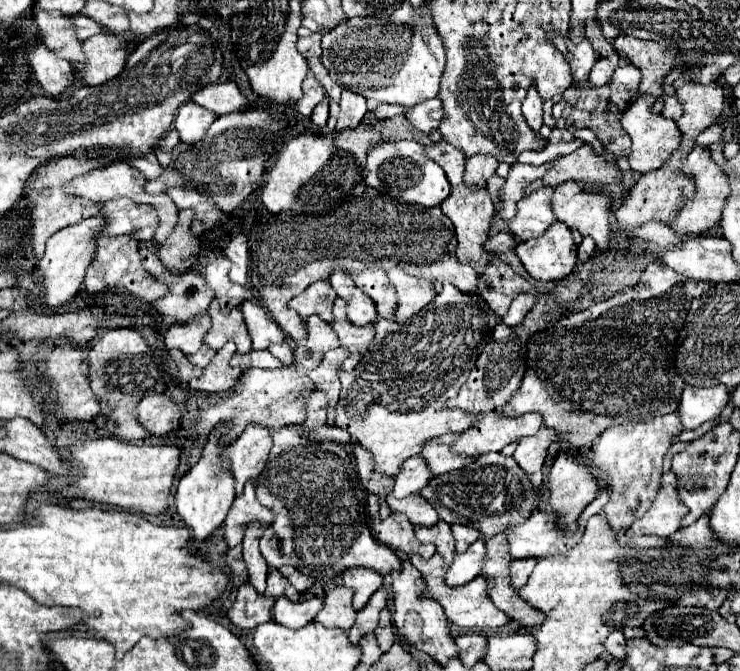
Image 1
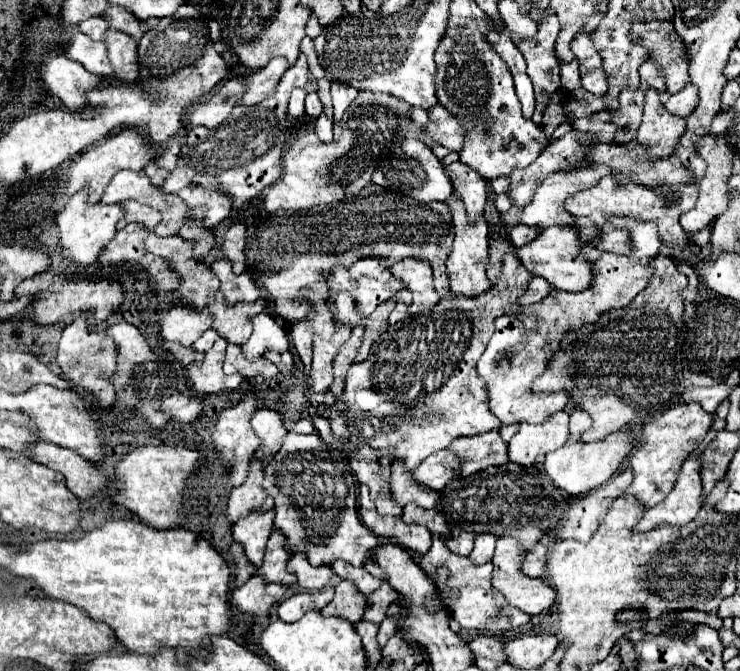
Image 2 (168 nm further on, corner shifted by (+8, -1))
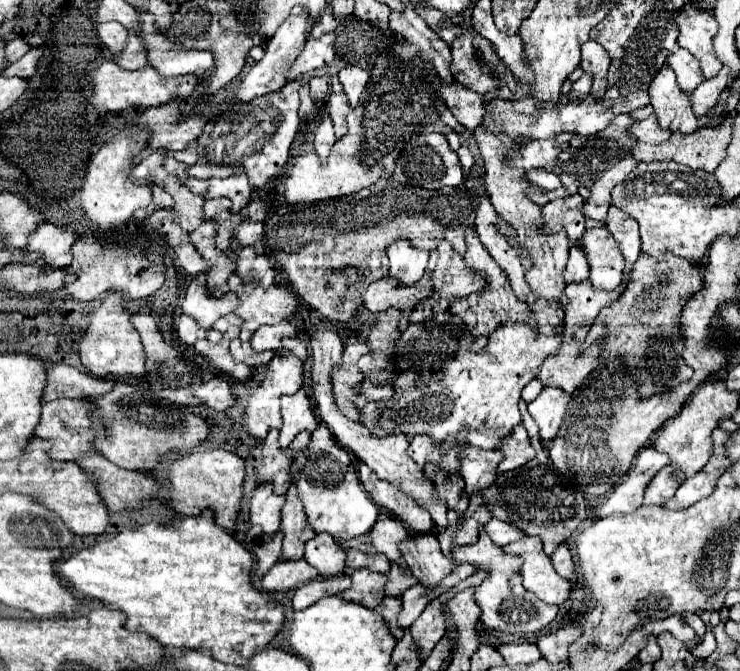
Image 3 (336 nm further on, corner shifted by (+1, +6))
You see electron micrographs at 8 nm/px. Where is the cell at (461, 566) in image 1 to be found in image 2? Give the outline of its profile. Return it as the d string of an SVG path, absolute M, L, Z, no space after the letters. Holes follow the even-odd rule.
M476 534L474 550L470 552L468 558L478 566L490 562L490 558L494 554L494 542L496 542L496 536L492 536L492 534Z

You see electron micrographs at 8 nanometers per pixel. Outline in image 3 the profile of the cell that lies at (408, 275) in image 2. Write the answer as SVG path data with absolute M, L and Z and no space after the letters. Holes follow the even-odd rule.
M441 241L437 251L439 251L437 269L433 271L431 277L435 283L435 291L441 295L441 301L437 303L435 311L445 313L457 299L463 299L465 295L471 295L473 291L485 287L487 279L485 275L481 275L481 271L465 267L463 255L453 251L453 247L447 241Z

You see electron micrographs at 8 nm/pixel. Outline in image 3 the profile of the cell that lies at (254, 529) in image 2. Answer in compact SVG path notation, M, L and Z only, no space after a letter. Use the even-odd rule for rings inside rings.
M271 483L259 485L251 501L251 525L261 525L267 535L277 533L281 521L281 507L285 505L285 495L275 495Z

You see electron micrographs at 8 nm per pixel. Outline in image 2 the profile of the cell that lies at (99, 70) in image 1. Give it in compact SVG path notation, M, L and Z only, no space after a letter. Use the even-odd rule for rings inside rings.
M106 30L104 42L108 46L110 66L114 68L112 78L122 84L132 84L138 78L138 62L136 62L136 40L118 30Z

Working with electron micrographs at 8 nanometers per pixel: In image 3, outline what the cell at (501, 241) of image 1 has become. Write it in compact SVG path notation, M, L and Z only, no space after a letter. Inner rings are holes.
M571 195L567 199L555 199L543 207L545 229L557 233L565 229L571 243L577 243L585 231L585 215L581 215L585 199L581 195Z

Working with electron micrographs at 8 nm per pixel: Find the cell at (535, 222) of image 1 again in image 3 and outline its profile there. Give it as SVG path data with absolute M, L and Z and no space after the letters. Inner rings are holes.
M627 157L623 161L619 161L615 167L611 167L609 171L605 171L605 175L601 179L597 179L591 185L591 199L585 201L585 217L603 221L607 217L611 203L611 191L617 183L621 183L633 169L637 167L637 161L633 157Z

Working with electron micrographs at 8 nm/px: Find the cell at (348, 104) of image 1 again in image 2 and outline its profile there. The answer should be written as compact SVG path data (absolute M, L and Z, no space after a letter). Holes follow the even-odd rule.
M334 82L332 84L332 102L334 102L334 122L340 122L344 112L348 110L348 106L354 102L354 98L358 96L358 90L354 90L352 86L344 86Z

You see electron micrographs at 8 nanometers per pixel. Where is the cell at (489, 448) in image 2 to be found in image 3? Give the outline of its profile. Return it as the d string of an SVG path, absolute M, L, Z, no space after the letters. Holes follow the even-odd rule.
M523 425L515 427L515 431L503 441L503 445L499 447L499 451L505 455L503 463L499 465L499 473L519 469L527 461L535 459L535 449L531 447L529 435L527 435L527 431L525 431Z

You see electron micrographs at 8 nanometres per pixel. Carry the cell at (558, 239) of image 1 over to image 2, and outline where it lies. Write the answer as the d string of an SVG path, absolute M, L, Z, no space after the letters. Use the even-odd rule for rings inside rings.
M552 226L546 228L534 238L530 244L518 248L518 258L526 266L526 270L534 276L548 280L550 286L568 290L568 292L582 292L590 286L590 264L578 252L580 240L574 226Z

